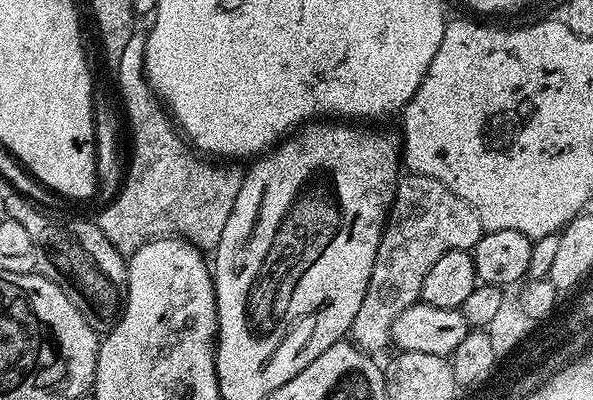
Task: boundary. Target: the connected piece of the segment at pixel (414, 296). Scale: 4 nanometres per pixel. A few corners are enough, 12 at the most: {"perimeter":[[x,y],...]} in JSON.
{"perimeter":[[401,176],[351,340],[389,348],[426,271],[475,249],[474,207]]}

